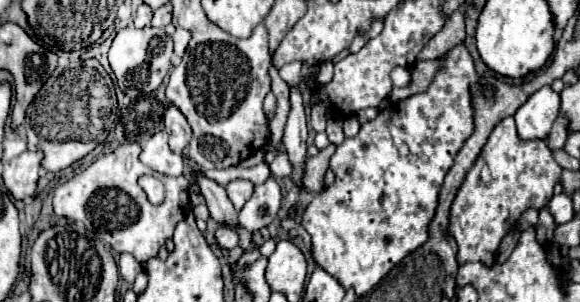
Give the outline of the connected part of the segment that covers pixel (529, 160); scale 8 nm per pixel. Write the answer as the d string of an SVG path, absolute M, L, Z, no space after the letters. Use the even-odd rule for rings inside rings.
M514 117L502 119L494 127L494 131L490 133L488 139L514 139L514 141L486 141L486 145L482 147L474 167L468 171L464 185L458 191L458 197L456 197L456 201L452 205L452 211L450 211L450 231L454 233L454 239L458 241L458 263L460 265L466 263L466 261L482 261L486 265L494 263L494 255L498 251L498 245L500 245L502 237L510 229L514 229L516 219L520 217L520 213L528 207L540 209L542 205L546 205L550 201L554 185L556 185L556 181L560 179L560 173L562 173L562 169L558 167L558 163L554 161L550 149L546 147L546 143L542 139L524 141L524 139L518 137ZM484 165L492 173L492 179L490 179L488 185L480 185L480 171L482 171Z

